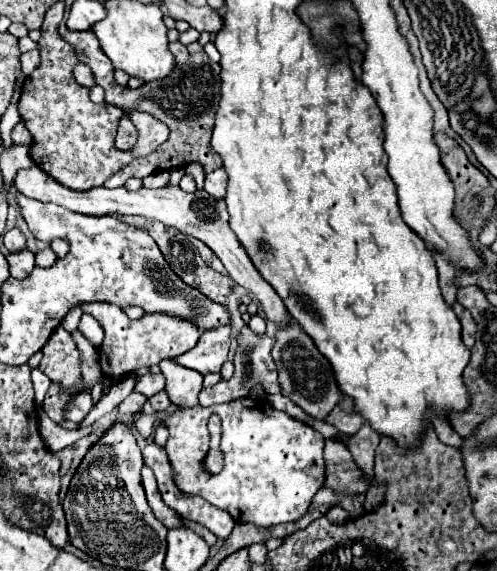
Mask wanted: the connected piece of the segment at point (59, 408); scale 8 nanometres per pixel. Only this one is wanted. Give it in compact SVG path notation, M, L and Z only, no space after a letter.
M51 384L51 388L49 388L49 392L47 392L47 396L45 396L45 400L43 400L41 406L43 406L43 410L47 412L47 416L53 422L61 422L61 420L65 420L63 418L63 408L69 402L69 398L71 398L71 394L63 392L61 386Z

